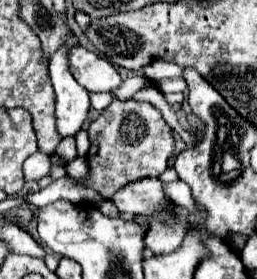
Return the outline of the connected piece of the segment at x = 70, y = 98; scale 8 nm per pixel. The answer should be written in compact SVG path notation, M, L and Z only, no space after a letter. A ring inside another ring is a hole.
M73 31L49 61L49 77L57 95L57 129L63 137L75 135L89 111L89 91L83 89L69 71L69 49L77 47L79 39Z

